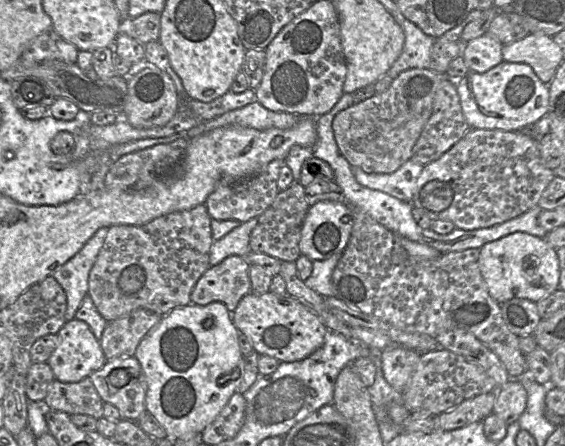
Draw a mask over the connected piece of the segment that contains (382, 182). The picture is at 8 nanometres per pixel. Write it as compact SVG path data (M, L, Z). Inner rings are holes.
M409 159L392 173L368 173L360 167L352 167L352 170L361 185L411 203L423 166Z

